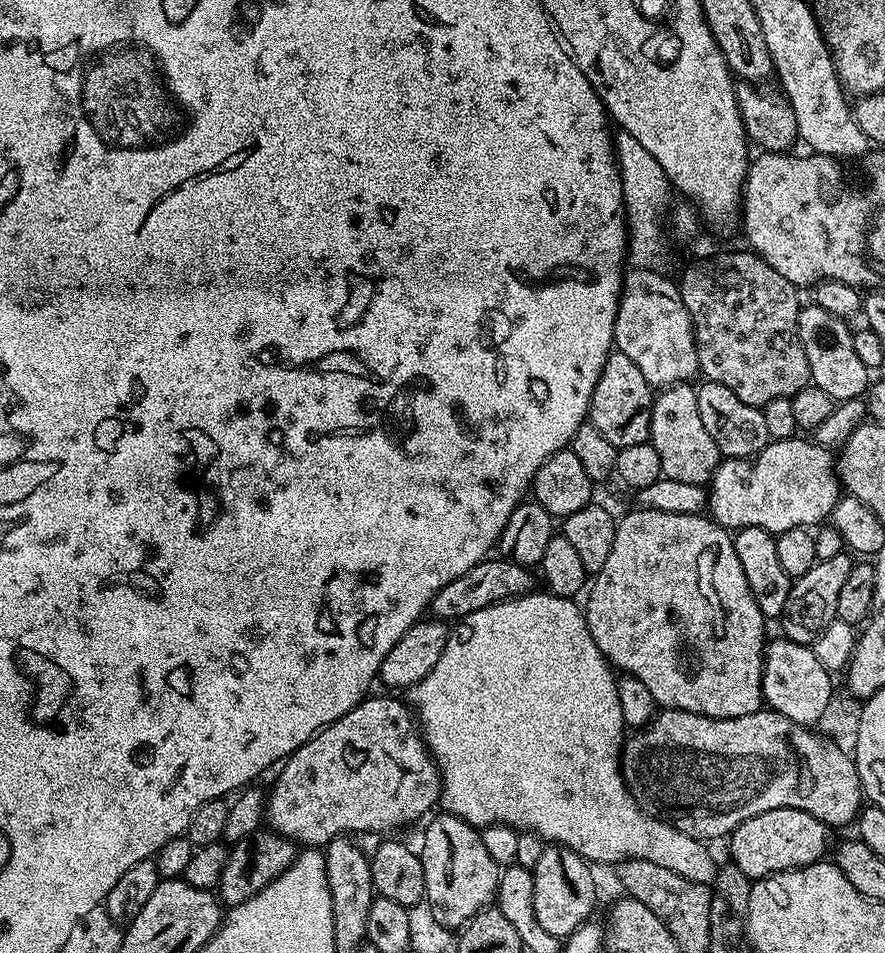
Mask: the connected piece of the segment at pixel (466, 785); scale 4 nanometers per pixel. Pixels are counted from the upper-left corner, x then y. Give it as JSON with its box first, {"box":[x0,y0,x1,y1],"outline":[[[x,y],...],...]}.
{"box":[407,590,718,885],"outline":[[[533,590],[525,596],[513,596],[510,600],[491,604],[482,610],[474,610],[474,614],[465,616],[449,631],[442,658],[438,658],[434,670],[430,670],[430,674],[426,674],[422,682],[407,689],[407,703],[418,717],[418,727],[424,742],[440,770],[440,804],[443,811],[453,816],[461,816],[467,824],[477,830],[491,824],[505,824],[520,832],[533,832],[546,842],[555,842],[564,848],[574,850],[582,859],[593,865],[615,866],[623,860],[649,860],[657,866],[666,866],[666,870],[674,870],[674,874],[682,874],[682,878],[690,878],[690,882],[711,885],[718,869],[718,861],[716,862],[708,849],[711,847],[690,834],[682,834],[682,830],[678,830],[674,825],[649,816],[637,806],[636,799],[628,793],[624,774],[620,769],[626,729],[622,718],[622,706],[618,706],[618,676],[608,659],[598,650],[588,629],[584,609],[576,603],[575,599],[567,596],[553,596],[547,590]]]}

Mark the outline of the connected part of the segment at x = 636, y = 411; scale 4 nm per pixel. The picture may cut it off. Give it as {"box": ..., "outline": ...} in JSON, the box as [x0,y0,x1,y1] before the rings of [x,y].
{"box":[588,350,654,450],"outline":[[[613,350],[606,358],[606,366],[594,386],[588,420],[598,426],[598,431],[618,450],[626,446],[647,444],[653,399],[654,386],[646,382],[642,370],[638,370],[638,366],[634,366],[626,354]]]}

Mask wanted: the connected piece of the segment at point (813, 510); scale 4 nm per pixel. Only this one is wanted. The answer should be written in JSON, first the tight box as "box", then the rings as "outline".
{"box":[706,438,842,534],"outline":[[[793,438],[772,440],[756,456],[746,456],[742,460],[721,459],[706,491],[707,511],[711,519],[722,527],[739,530],[758,526],[767,532],[779,534],[795,528],[823,525],[831,517],[834,506],[840,500],[842,485],[838,475],[837,461],[829,449],[823,448],[821,444],[808,438]]]}

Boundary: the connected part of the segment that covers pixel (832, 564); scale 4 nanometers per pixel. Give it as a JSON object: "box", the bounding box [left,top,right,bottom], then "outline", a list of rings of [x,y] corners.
{"box":[778,551,853,646],"outline":[[[847,551],[839,552],[834,554],[834,558],[817,560],[813,568],[806,570],[806,574],[793,579],[790,598],[786,598],[784,615],[778,620],[778,624],[784,627],[783,639],[811,646],[818,634],[822,634],[822,630],[826,630],[826,626],[837,619],[838,590],[842,590],[846,578],[850,578],[853,563],[853,557]]]}

